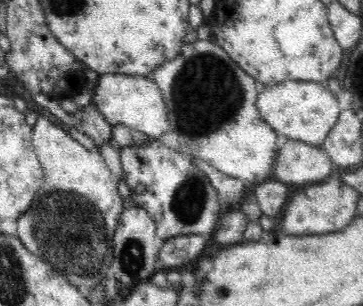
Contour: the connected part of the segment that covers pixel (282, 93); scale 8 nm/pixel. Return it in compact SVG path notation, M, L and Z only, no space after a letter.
M288 80L277 84L257 84L258 97L256 97L256 110L266 124L274 128L278 135L286 135L290 140L298 140L312 146L318 146L326 139L330 129L336 125L341 115L342 105L328 91L326 84L318 82L305 82Z

